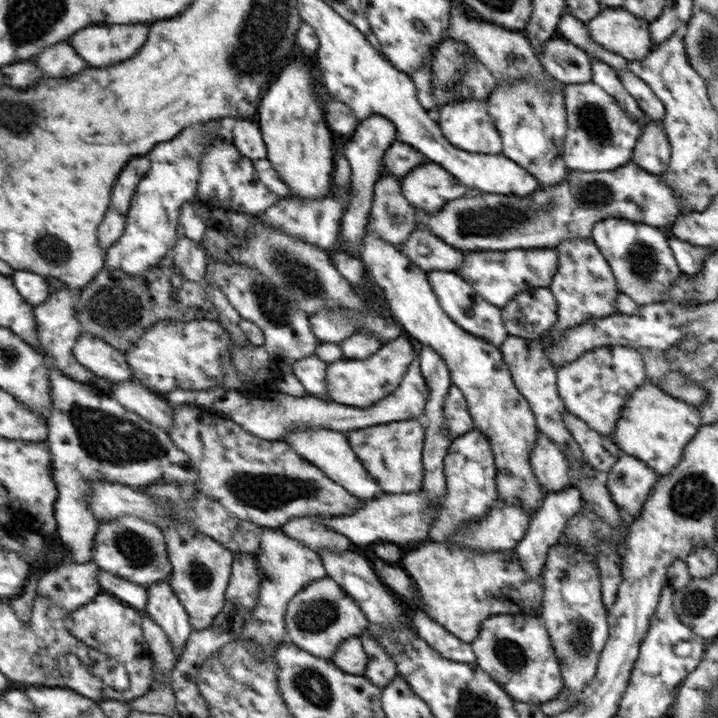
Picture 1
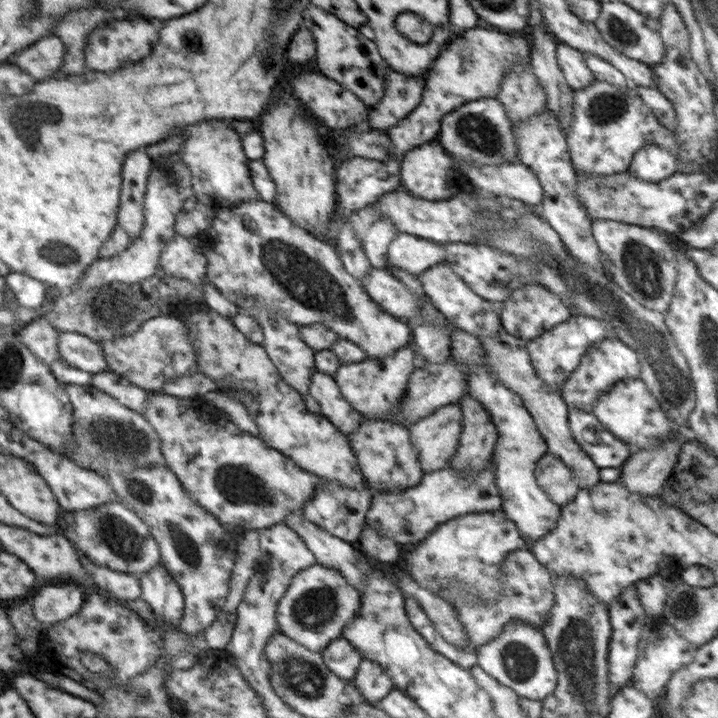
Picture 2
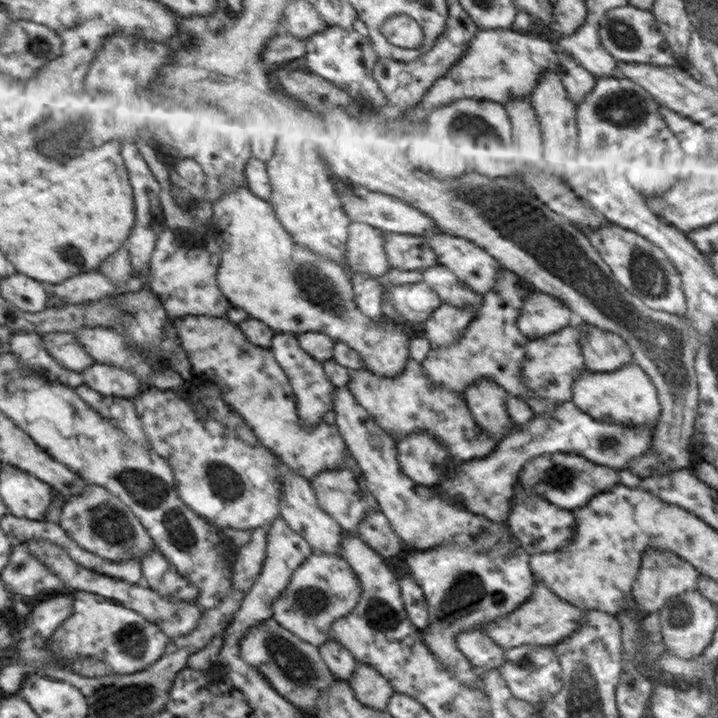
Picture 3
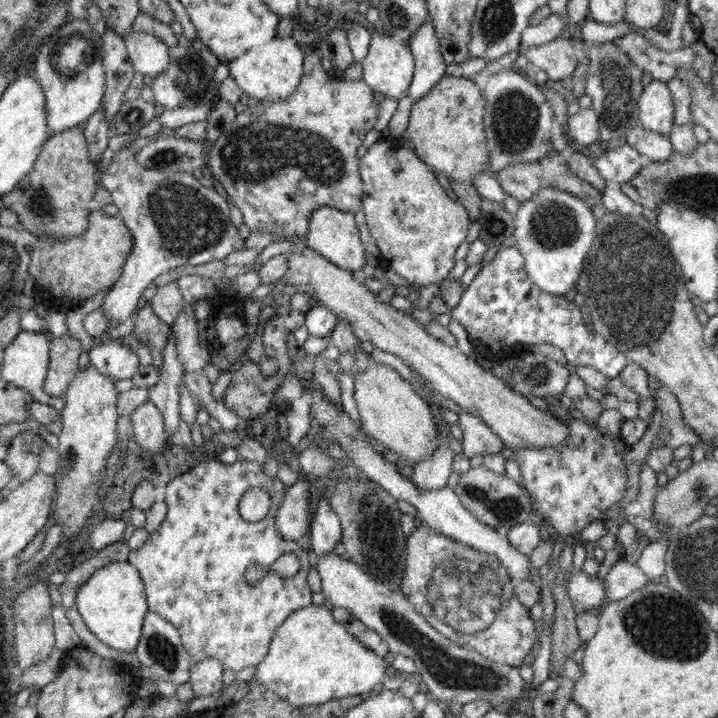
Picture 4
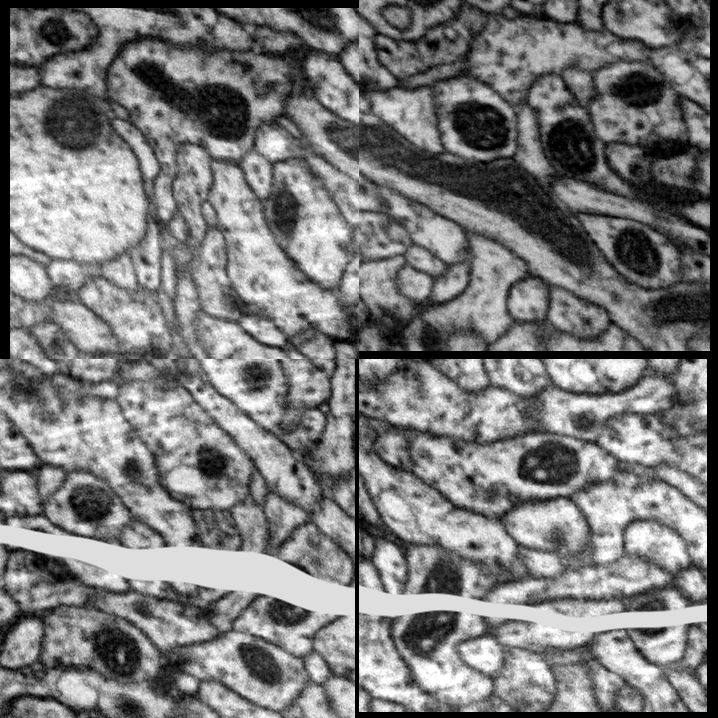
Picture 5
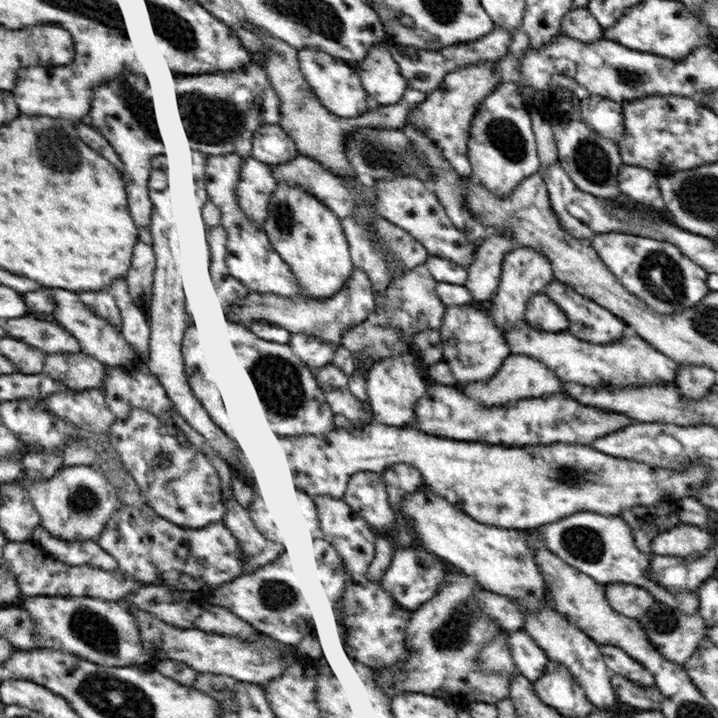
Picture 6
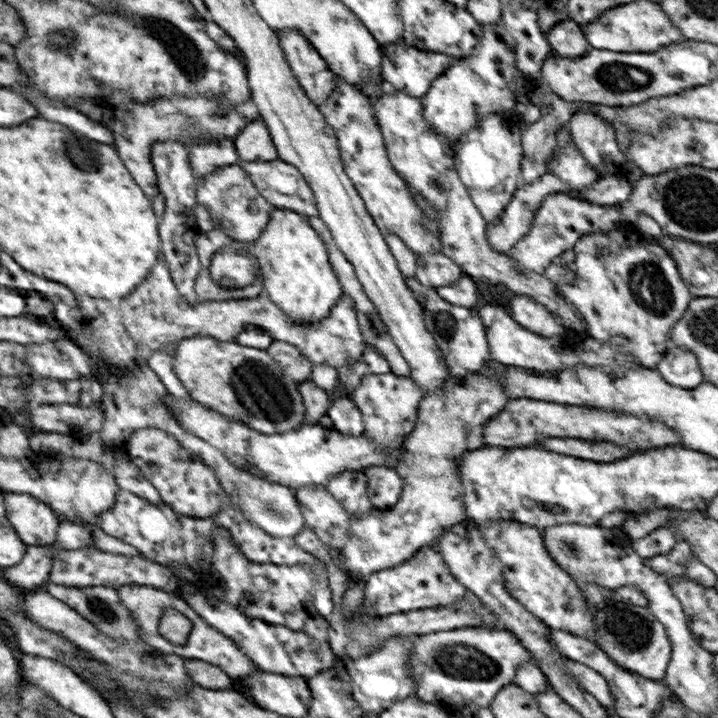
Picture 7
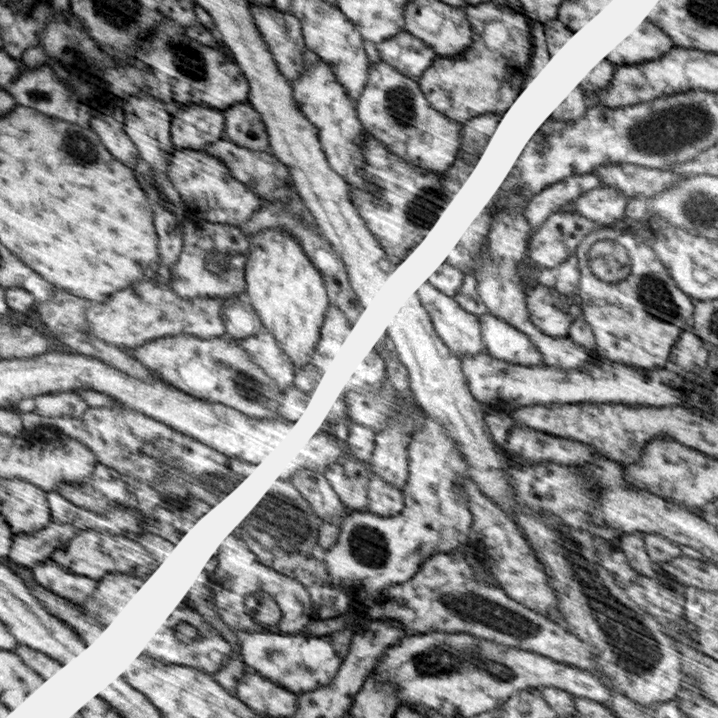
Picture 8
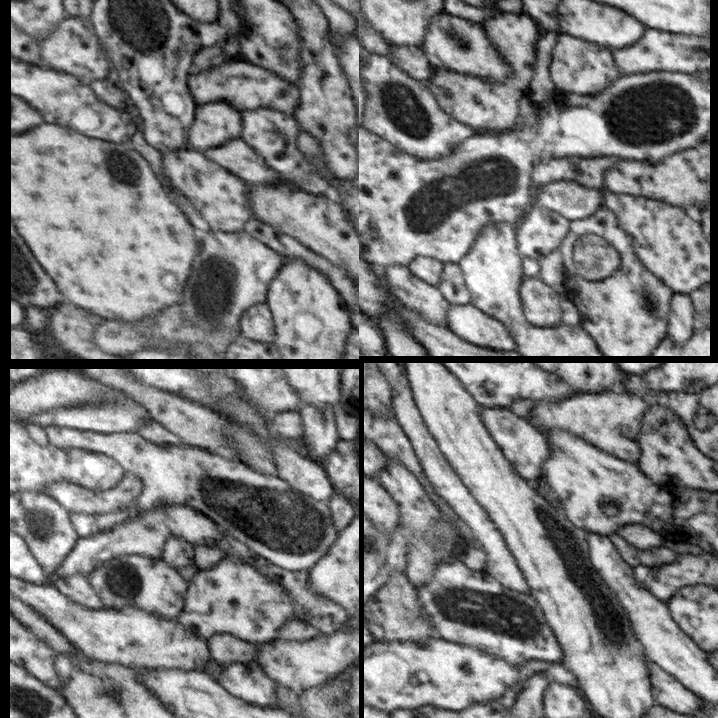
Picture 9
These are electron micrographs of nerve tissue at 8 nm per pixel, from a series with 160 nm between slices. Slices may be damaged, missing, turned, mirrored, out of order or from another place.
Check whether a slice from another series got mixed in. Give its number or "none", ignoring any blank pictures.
4

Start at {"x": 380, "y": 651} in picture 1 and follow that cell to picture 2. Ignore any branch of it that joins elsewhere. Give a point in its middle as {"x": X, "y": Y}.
{"x": 374, "y": 683}

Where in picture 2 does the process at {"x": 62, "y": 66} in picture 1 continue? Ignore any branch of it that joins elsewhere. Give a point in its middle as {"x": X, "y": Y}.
{"x": 42, "y": 61}

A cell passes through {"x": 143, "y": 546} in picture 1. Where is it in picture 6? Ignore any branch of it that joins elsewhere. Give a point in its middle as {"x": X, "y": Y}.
{"x": 77, "y": 503}

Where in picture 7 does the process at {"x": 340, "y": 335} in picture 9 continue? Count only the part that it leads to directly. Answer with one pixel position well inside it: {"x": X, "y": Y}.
{"x": 295, "y": 270}

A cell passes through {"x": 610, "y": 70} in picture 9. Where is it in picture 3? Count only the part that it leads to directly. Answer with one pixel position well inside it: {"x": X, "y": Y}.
{"x": 569, "y": 13}

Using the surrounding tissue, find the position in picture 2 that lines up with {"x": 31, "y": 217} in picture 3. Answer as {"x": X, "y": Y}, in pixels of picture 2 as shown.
{"x": 26, "y": 216}

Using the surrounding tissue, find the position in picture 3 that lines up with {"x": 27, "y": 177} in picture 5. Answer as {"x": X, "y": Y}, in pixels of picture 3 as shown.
{"x": 20, "y": 196}

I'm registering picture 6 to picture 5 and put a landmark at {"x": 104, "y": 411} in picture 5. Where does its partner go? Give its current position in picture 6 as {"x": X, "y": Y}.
{"x": 104, "y": 420}

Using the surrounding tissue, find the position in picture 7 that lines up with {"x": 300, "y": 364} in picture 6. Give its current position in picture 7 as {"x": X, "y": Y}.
{"x": 284, "y": 369}

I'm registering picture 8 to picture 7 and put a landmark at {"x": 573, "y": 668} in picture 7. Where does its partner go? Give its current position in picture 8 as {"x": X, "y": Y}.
{"x": 586, "y": 679}

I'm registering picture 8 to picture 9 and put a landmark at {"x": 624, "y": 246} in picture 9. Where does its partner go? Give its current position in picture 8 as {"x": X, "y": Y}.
{"x": 637, "y": 254}

